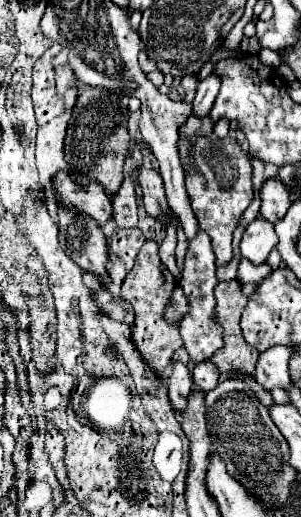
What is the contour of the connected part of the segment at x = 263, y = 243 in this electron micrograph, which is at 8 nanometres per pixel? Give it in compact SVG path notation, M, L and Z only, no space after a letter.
M257 217L253 223L247 225L243 239L241 239L241 255L255 265L267 261L271 249L277 245L277 235L271 221Z

